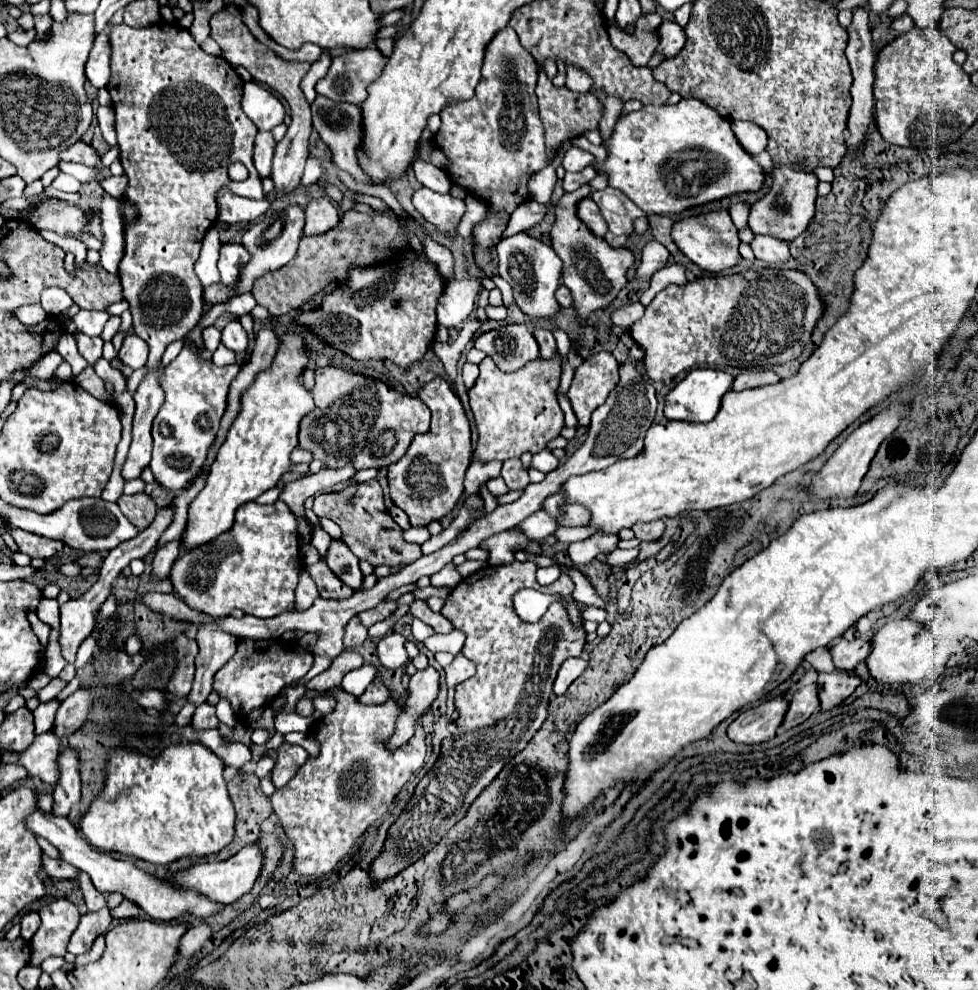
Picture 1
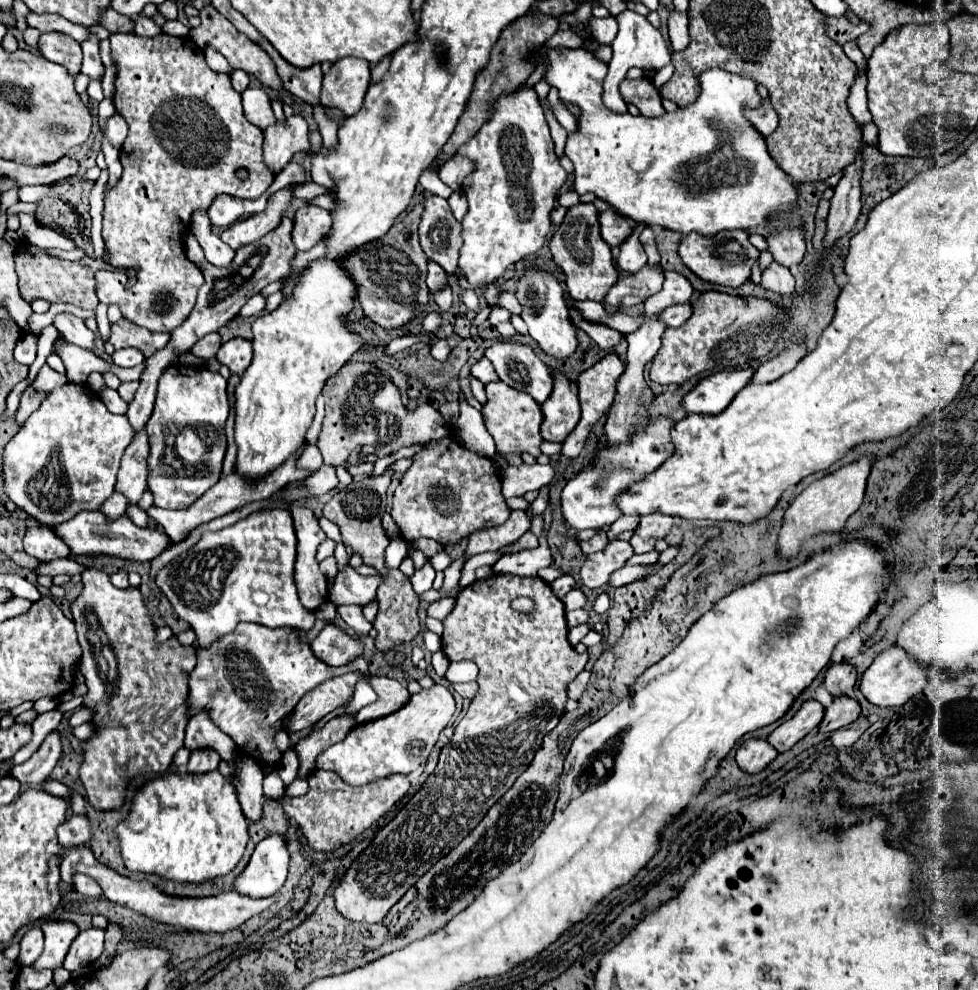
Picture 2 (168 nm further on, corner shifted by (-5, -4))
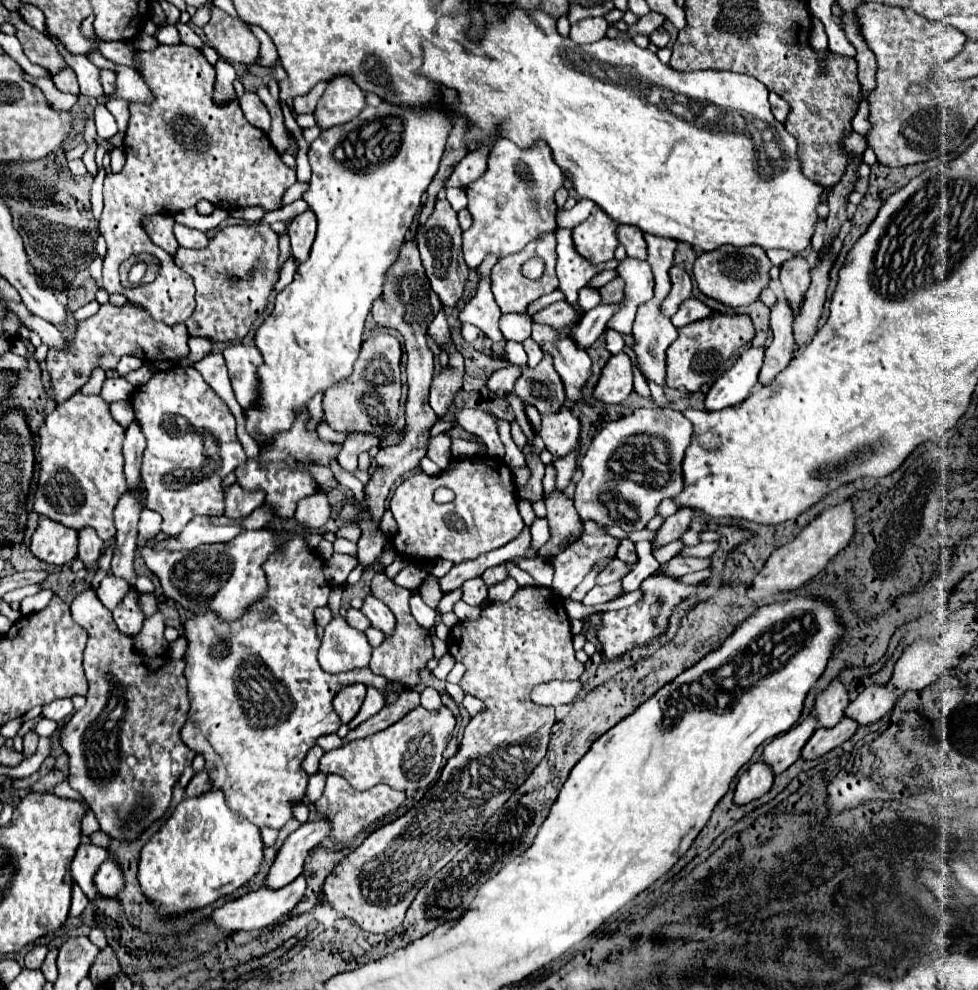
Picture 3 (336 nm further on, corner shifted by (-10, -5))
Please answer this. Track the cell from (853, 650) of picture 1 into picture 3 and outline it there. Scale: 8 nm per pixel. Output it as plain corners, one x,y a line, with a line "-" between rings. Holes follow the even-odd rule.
843,682
829,684
815,700
813,714
817,714
819,726
831,728
845,716
845,706
849,706
849,690

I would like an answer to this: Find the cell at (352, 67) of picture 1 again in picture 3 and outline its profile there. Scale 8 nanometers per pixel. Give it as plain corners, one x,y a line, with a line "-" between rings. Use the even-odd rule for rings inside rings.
337,76
327,82
327,90
317,102
315,118
321,130
345,124
367,106
365,92
357,84
353,84
353,78
349,76

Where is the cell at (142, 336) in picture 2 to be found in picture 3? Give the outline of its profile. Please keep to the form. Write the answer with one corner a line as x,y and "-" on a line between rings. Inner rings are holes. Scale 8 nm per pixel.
109,302
99,308
95,316
91,316
85,322
79,322
77,334
73,340
69,340
69,350
49,350
47,352
47,370
51,376
51,390
47,390
47,408
65,402
65,398
71,398
91,376
91,370
95,366
101,368
115,368
121,356
137,356
145,362
153,360
179,360
189,354
189,332
185,324
165,326
163,322
153,320
141,306
127,302
125,306
117,308

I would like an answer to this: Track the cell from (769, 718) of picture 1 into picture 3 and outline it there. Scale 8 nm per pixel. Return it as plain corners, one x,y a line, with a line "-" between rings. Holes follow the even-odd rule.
759,760
741,774
735,788
735,802
745,804
759,798
765,792
769,792
771,784
773,784
773,770
769,770
769,766
765,766
765,762

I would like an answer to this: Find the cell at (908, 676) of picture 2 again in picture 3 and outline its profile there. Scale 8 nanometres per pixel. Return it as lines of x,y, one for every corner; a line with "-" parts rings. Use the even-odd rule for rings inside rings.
871,684
847,706
845,716
851,716
863,726
869,726
869,722
877,722
889,714
899,702
901,694
903,692
893,684

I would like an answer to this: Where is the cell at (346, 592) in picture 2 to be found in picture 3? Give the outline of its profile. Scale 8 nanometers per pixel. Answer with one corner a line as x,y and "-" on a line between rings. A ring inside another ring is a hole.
367,594
363,598
363,608
361,612
371,620
371,624
379,630
383,630
383,634
391,634
393,626
395,626
395,616
391,614
391,610
379,602
377,598
373,598
373,594

